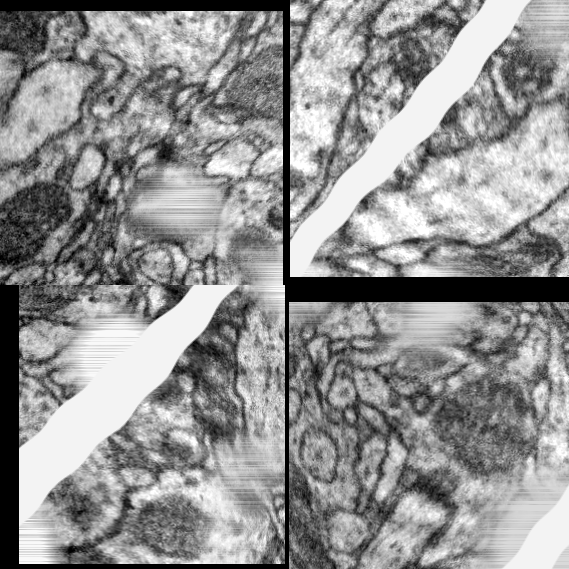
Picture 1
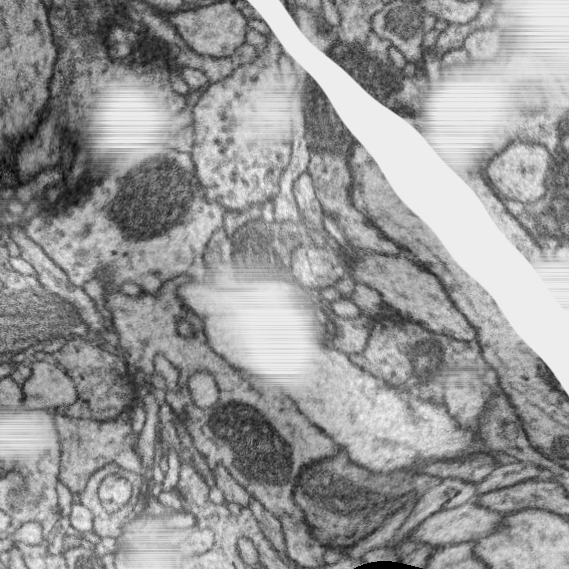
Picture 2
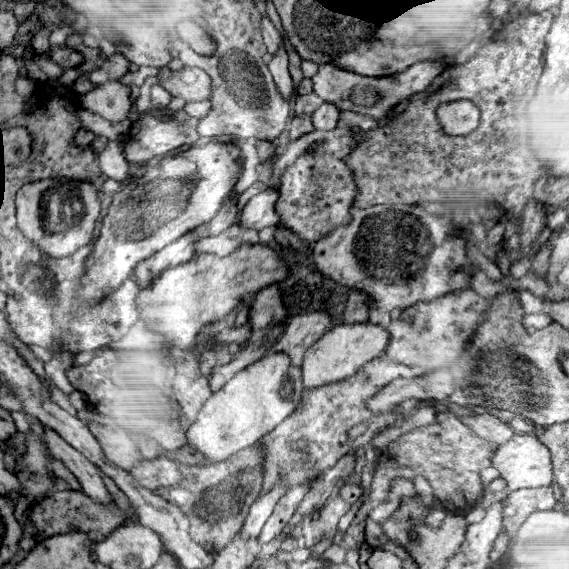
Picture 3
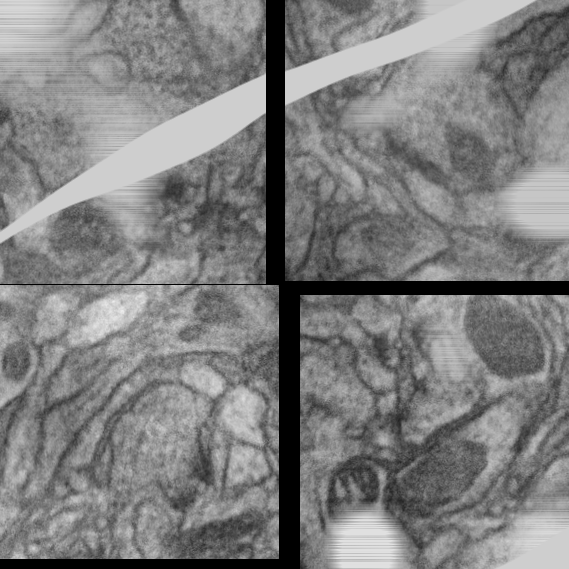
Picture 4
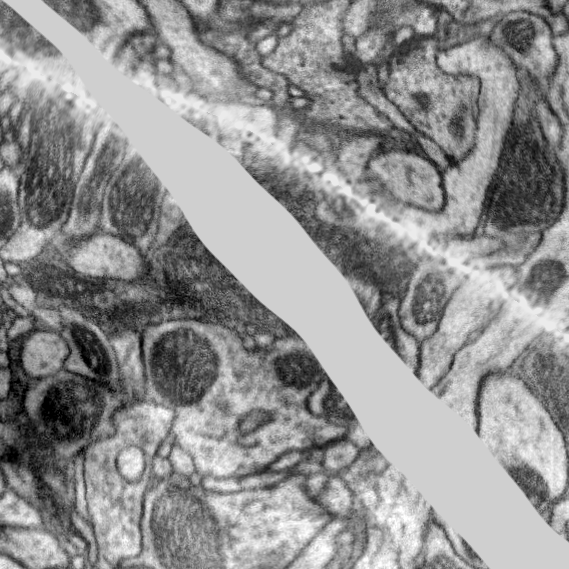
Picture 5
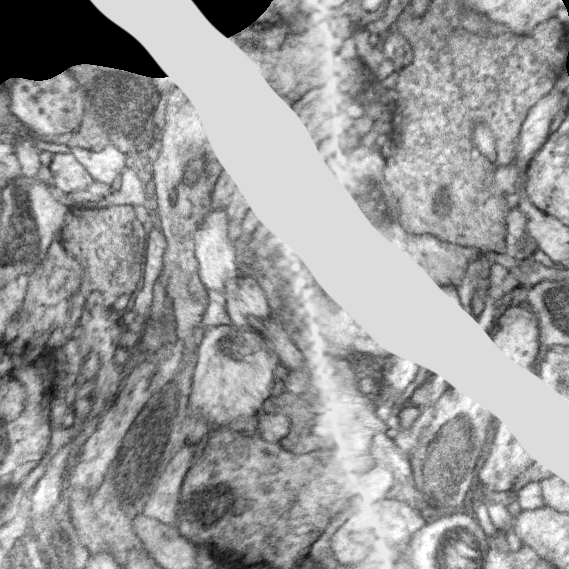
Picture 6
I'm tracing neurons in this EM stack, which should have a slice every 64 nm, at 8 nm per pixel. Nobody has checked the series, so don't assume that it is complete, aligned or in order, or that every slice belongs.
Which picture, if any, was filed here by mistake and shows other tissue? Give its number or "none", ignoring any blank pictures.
5

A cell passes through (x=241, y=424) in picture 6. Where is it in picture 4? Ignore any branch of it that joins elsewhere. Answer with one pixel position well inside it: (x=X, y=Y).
(x=519, y=95)

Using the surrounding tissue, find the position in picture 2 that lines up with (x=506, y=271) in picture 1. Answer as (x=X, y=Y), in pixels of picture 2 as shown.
(x=358, y=515)

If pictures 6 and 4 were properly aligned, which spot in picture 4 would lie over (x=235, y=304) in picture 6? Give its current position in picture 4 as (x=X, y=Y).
(x=60, y=325)

